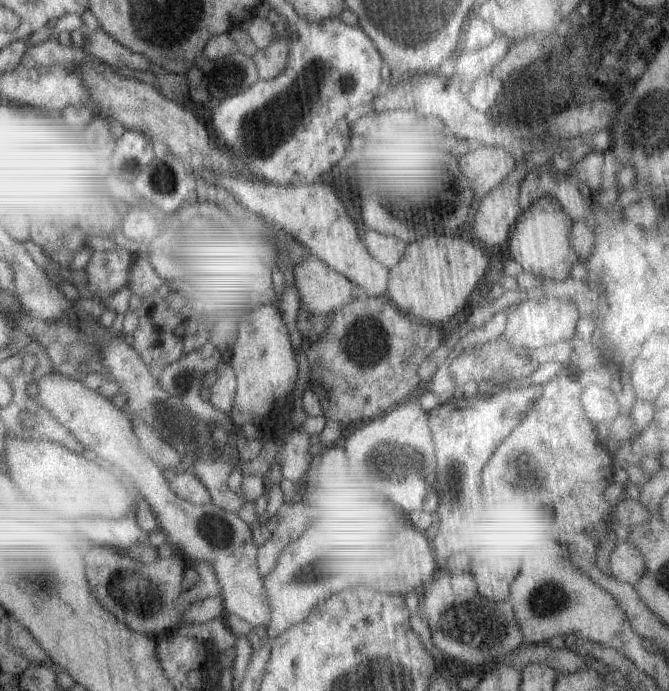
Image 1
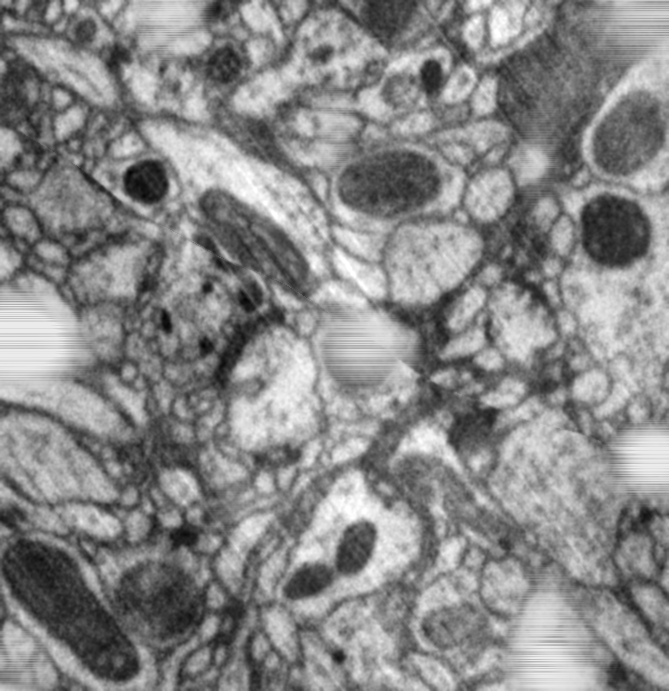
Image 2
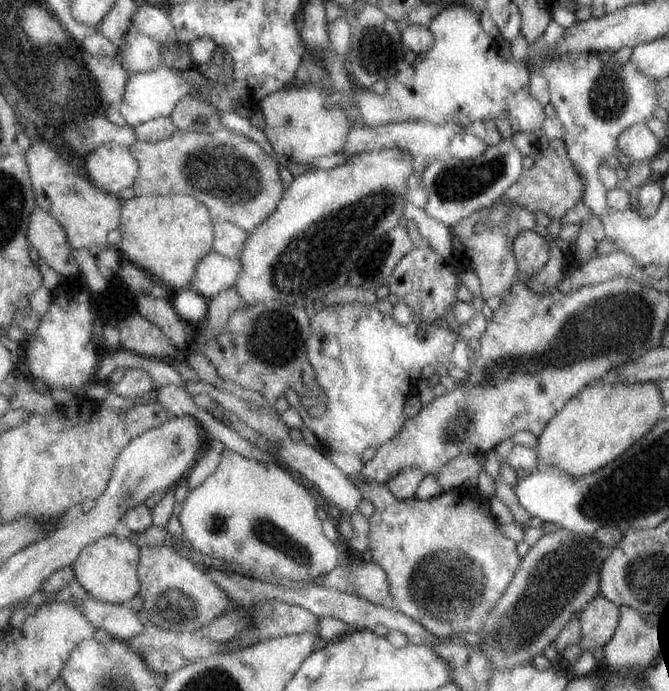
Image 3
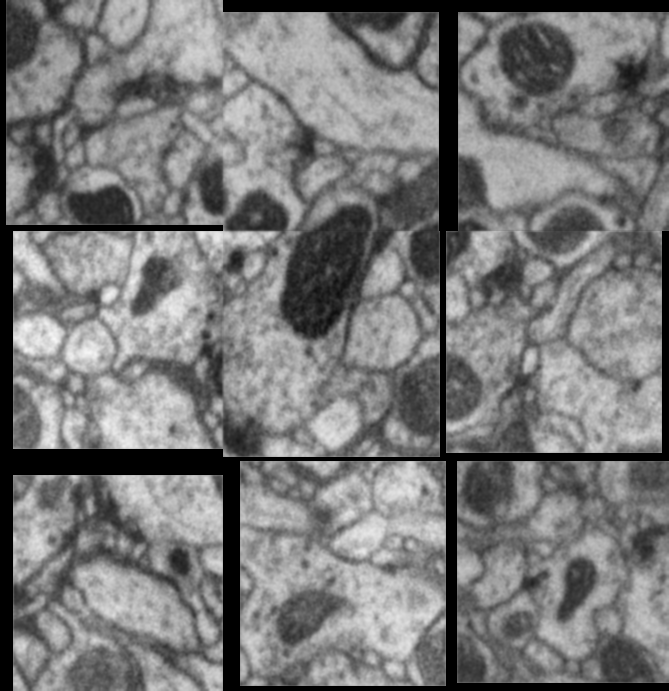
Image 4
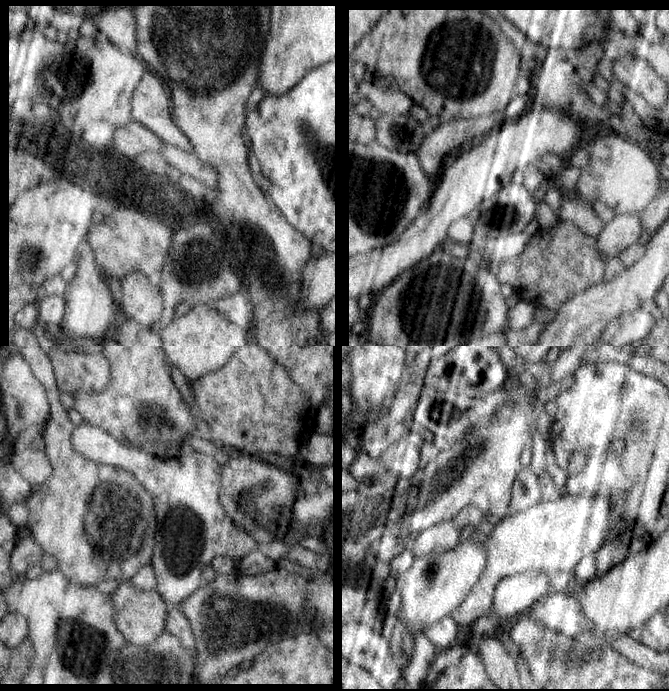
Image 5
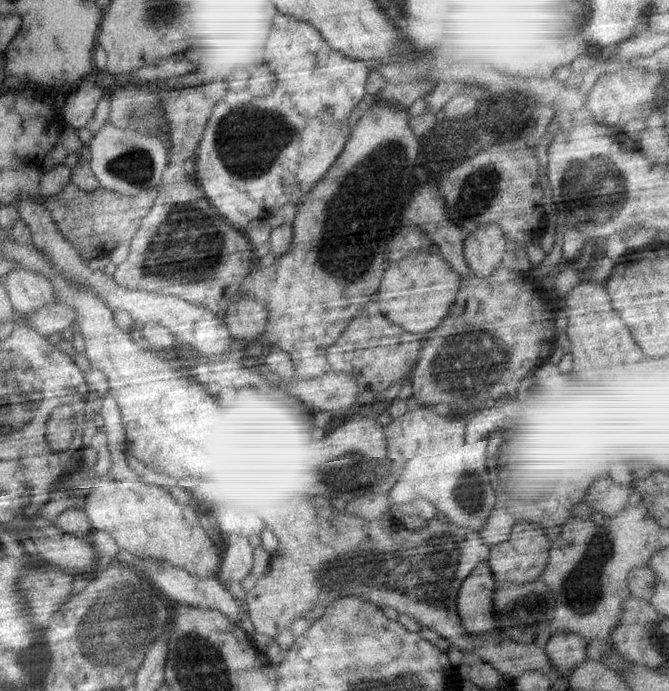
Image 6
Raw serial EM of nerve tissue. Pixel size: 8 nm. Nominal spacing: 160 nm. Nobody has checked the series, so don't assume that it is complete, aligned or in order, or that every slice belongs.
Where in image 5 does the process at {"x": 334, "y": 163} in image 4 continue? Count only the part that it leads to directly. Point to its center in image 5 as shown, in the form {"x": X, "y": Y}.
{"x": 150, "y": 103}

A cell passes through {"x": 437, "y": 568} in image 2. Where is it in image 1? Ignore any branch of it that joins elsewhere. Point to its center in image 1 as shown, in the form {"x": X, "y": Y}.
{"x": 464, "y": 434}

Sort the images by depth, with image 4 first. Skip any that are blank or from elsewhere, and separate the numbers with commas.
4, 6, 5, 1, 2, 3

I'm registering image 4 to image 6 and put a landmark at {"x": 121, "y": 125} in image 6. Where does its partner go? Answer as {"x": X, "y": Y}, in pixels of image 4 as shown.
{"x": 94, "y": 169}

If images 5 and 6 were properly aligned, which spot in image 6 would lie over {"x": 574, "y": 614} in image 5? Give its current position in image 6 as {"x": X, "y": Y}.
{"x": 89, "y": 579}

